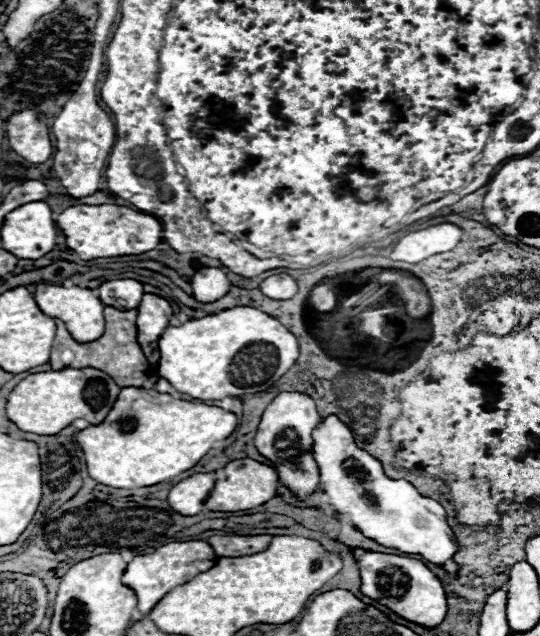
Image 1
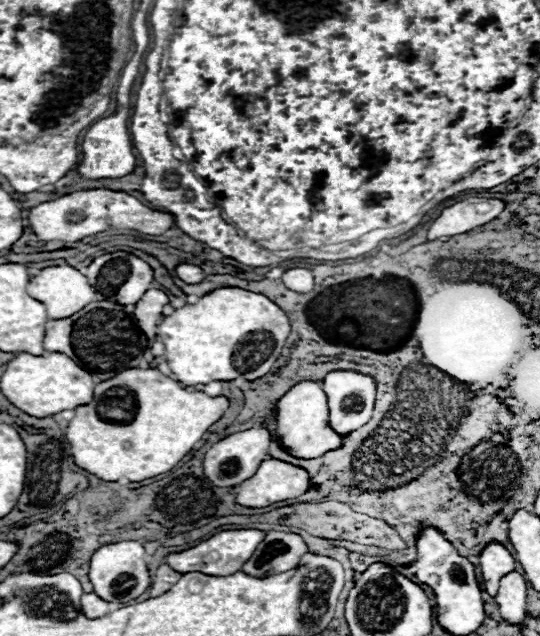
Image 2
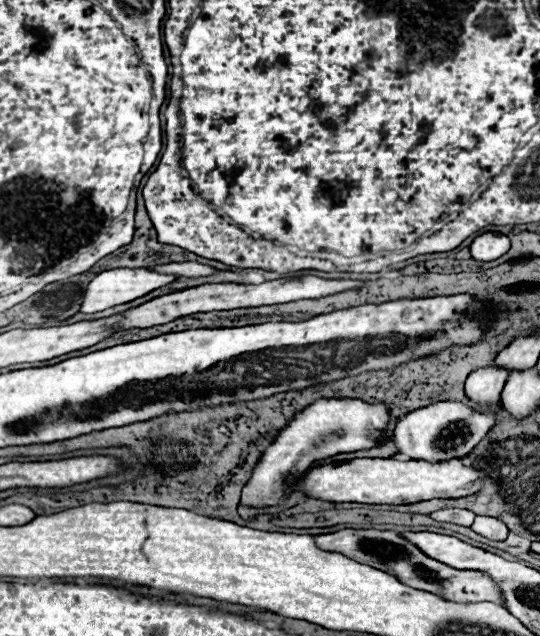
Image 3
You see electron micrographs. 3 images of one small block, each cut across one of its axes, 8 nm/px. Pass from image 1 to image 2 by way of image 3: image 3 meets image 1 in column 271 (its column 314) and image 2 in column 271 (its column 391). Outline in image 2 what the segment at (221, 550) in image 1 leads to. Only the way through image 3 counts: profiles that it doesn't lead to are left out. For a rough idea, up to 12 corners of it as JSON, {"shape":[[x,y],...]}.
{"shape":[[266,532],[244,564],[250,576],[292,570],[308,552],[292,532]]}

